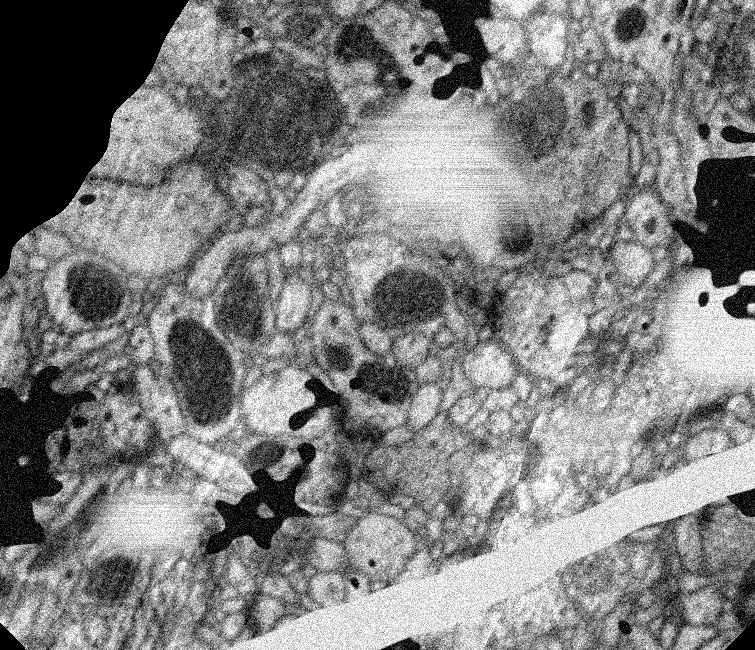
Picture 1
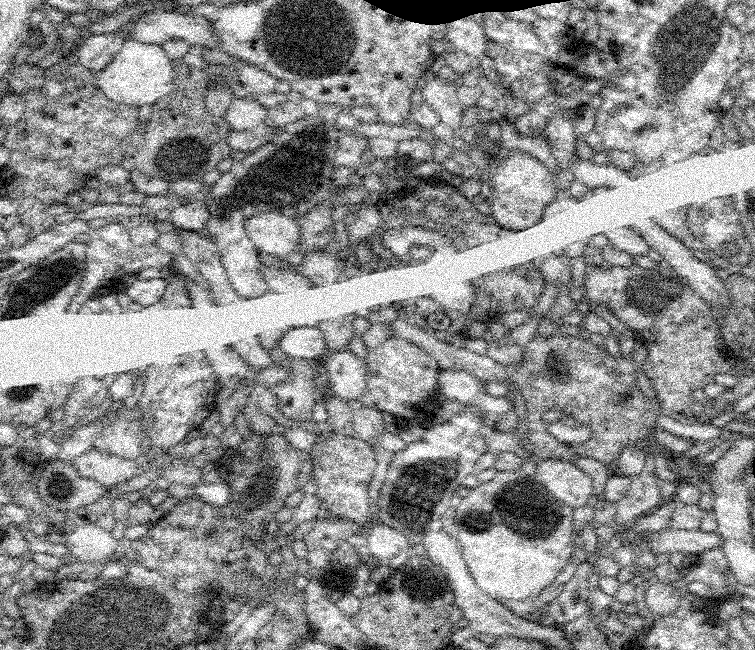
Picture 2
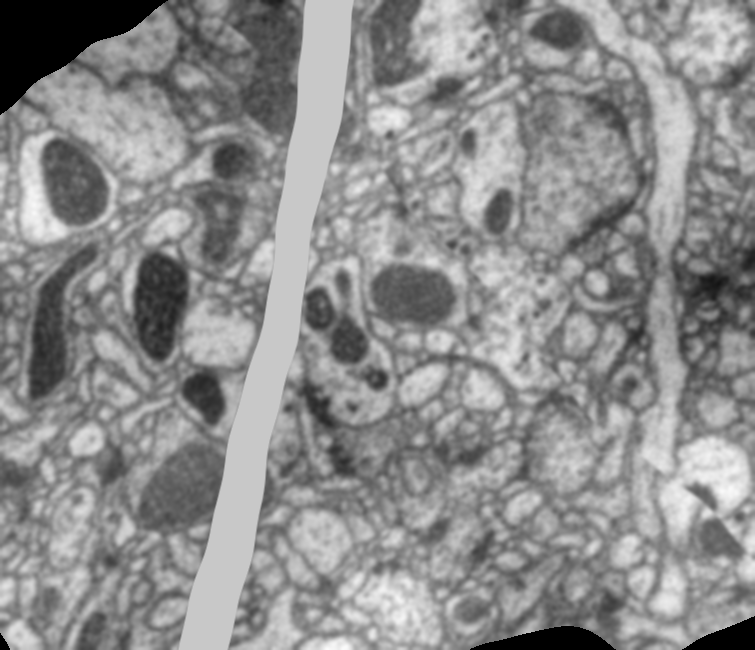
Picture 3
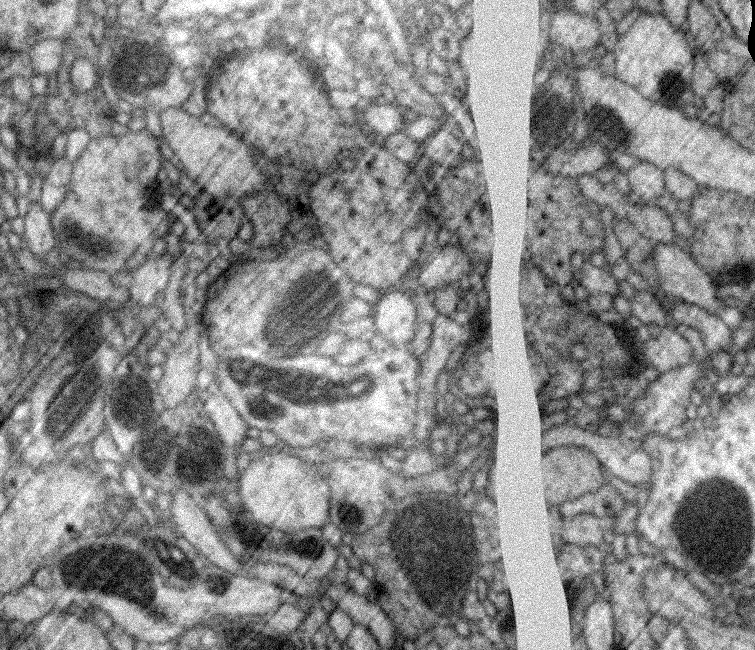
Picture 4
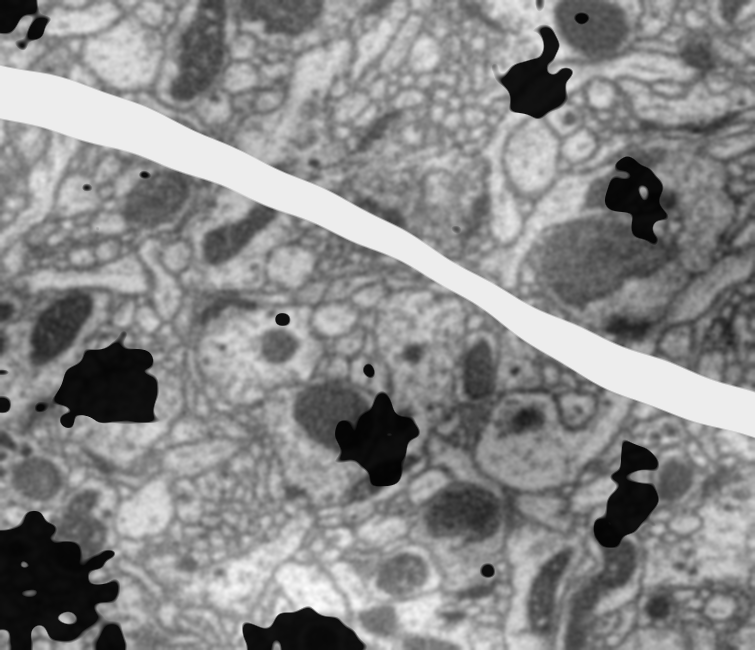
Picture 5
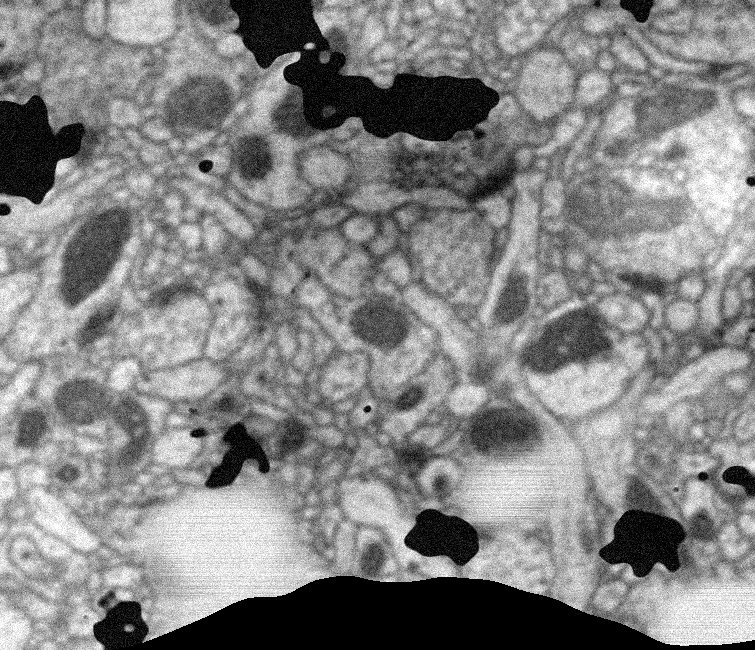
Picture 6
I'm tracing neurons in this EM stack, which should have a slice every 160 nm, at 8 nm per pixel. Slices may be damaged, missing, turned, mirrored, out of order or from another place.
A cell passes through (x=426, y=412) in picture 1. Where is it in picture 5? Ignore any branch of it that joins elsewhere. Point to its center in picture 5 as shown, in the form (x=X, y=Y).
(x=332, y=320)

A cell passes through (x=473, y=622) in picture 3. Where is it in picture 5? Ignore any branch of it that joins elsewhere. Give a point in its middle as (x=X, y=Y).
(x=426, y=55)

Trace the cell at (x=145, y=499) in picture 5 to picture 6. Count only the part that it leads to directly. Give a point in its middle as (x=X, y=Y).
(x=177, y=449)

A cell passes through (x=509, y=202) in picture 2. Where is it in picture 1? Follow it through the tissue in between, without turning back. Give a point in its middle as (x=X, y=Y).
(x=379, y=546)

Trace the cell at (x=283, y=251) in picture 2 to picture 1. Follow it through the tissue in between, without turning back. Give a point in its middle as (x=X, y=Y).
(x=488, y=364)

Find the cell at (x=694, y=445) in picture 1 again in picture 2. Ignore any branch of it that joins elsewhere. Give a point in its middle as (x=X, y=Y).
(x=244, y=114)

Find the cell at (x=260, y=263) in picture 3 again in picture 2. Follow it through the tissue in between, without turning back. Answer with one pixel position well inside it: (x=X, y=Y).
(x=383, y=543)

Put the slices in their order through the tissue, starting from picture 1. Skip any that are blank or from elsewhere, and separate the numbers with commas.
1, 3, 4, 5, 6, 2

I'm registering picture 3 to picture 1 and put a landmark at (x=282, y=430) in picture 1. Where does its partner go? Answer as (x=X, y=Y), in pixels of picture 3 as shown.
(x=224, y=366)

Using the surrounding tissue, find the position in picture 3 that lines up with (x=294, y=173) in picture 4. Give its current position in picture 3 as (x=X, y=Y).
(x=504, y=207)

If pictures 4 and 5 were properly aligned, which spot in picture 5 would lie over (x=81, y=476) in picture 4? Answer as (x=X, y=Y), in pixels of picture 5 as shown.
(x=476, y=626)

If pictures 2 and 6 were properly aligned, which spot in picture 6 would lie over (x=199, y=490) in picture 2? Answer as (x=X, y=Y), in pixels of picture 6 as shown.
(x=272, y=394)

